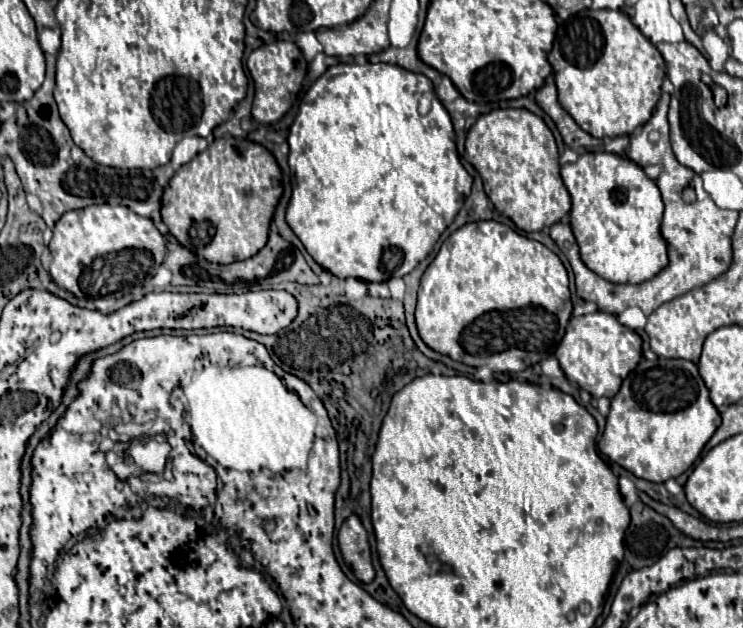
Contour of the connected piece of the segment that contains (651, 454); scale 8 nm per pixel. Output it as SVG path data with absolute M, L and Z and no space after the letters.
M642 358L612 398L606 430L598 440L598 448L638 478L666 482L668 478L684 474L696 462L718 426L720 414L694 362L668 358L650 362Z

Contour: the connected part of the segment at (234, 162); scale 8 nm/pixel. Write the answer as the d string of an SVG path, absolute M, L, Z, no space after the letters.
M234 136L218 138L212 146L206 148L206 152L198 154L172 176L162 196L162 220L170 234L194 254L200 254L216 264L232 264L236 260L252 258L264 248L268 240L268 228L282 192L280 166L262 144Z

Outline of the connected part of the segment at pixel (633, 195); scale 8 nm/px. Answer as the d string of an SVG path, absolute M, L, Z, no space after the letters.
M584 152L574 164L562 166L562 180L572 198L570 224L590 270L614 284L640 284L668 264L660 236L664 212L660 190L638 164L618 154Z

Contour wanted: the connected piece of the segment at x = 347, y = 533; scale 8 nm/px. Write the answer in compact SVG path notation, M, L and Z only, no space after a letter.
M350 516L342 524L342 528L338 532L338 546L340 546L344 562L352 568L354 576L362 584L370 584L374 580L376 572L370 562L370 544L366 538L366 530L360 524L358 516Z

